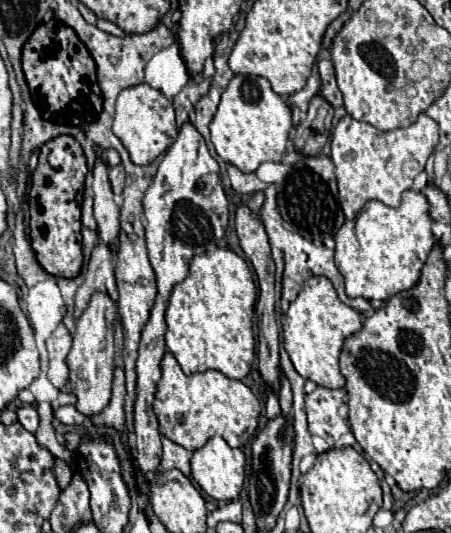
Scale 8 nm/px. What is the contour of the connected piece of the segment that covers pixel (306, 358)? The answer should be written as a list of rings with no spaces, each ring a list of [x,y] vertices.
[[[323,276],[309,278],[299,296],[291,302],[285,320],[283,320],[283,336],[285,350],[295,366],[295,370],[305,378],[313,380],[323,388],[343,388],[345,378],[339,372],[339,354],[343,340],[349,334],[355,334],[361,328],[361,316],[357,310],[339,302],[335,288]]]

